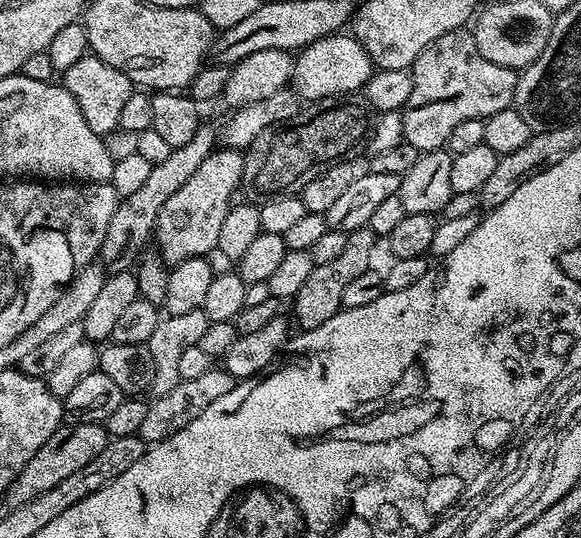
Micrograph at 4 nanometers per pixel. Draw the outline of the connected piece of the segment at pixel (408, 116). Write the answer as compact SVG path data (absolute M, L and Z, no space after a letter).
M459 28L450 34L442 34L418 58L410 69L412 74L412 89L410 98L400 112L402 118L402 130L404 131L404 143L417 148L422 152L435 152L443 149L448 143L454 126L471 120L485 121L489 116L498 114L498 110L506 110L513 107L516 99L517 69L498 66L498 62L490 62L478 50L476 37L471 31Z

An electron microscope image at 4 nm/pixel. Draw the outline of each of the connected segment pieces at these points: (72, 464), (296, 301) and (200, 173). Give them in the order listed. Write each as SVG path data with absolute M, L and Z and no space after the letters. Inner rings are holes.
M70 422L61 425L42 444L41 449L34 454L34 457L26 462L21 474L8 487L7 493L2 497L3 511L13 512L14 509L21 508L26 502L30 502L31 499L46 494L51 487L58 486L63 479L70 477L75 471L86 466L91 459L96 458L105 449L109 439L107 427L104 424Z
M359 228L348 233L346 246L334 257L334 262L313 267L310 278L306 278L302 290L298 290L298 294L290 301L293 312L291 315L294 317L295 327L296 324L298 326L297 329L314 330L338 315L341 311L342 294L347 289L348 283L353 278L366 274L373 267L372 251L375 250L376 244L378 244L378 237L374 235L371 228ZM294 315L296 315L296 320Z
M225 147L212 151L206 162L194 170L186 186L165 202L156 219L154 244L157 244L155 247L166 265L186 262L186 258L195 256L207 257L216 252L218 234L230 208L229 197L235 188L240 187L243 165L243 151Z

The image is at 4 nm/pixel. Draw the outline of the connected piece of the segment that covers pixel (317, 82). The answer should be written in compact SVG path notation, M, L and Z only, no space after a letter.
M337 34L307 44L295 53L291 87L304 102L344 98L349 95L347 92L359 93L366 81L372 77L373 71L372 60L356 37L351 34Z

